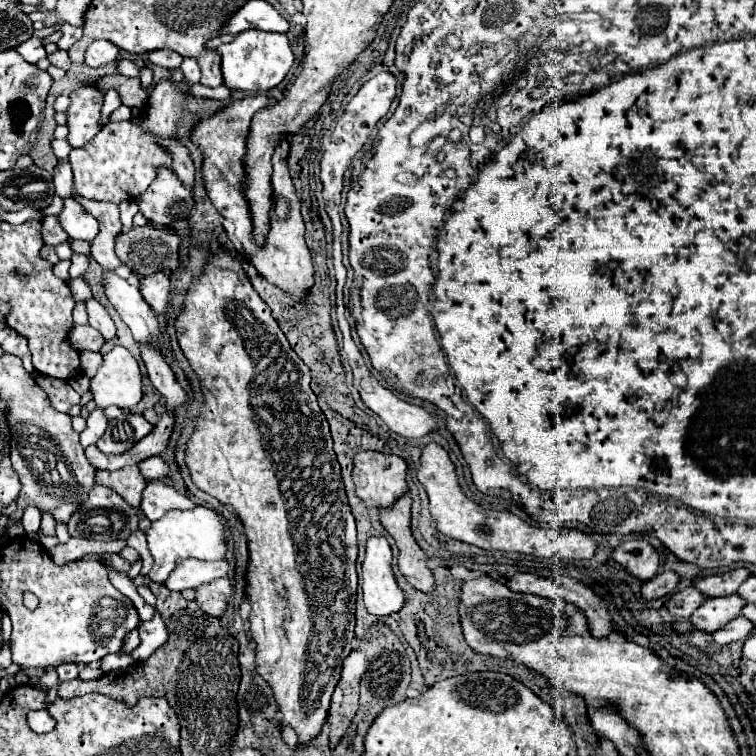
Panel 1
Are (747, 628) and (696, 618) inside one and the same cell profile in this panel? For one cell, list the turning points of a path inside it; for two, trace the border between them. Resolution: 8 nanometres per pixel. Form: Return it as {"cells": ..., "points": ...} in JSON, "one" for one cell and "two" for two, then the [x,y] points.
{"cells":"two","points":[[712,634],[715,633],[717,630],[723,628],[723,626],[726,626],[729,622],[731,622],[731,620],[738,618],[740,615]]}

